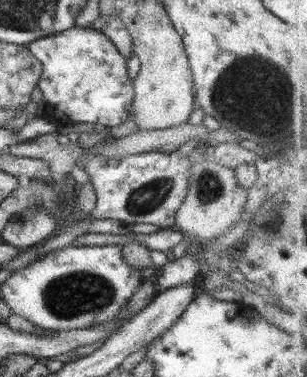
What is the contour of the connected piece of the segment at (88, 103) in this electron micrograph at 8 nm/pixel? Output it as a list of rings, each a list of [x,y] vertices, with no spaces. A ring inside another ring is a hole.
[[[75,26],[37,39],[27,47],[42,63],[38,87],[46,103],[44,114],[48,115],[47,120],[53,122],[58,131],[74,123],[99,123],[111,128],[121,125],[128,118],[134,100],[134,85],[127,74],[126,58],[119,54],[117,47],[103,32]]]

